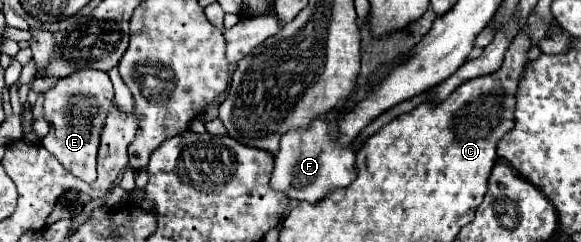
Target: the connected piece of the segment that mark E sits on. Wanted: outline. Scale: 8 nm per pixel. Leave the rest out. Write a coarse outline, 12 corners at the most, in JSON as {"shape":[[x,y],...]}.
{"shape":[[76,71],[44,95],[42,145],[96,181],[98,133],[114,91]]}

